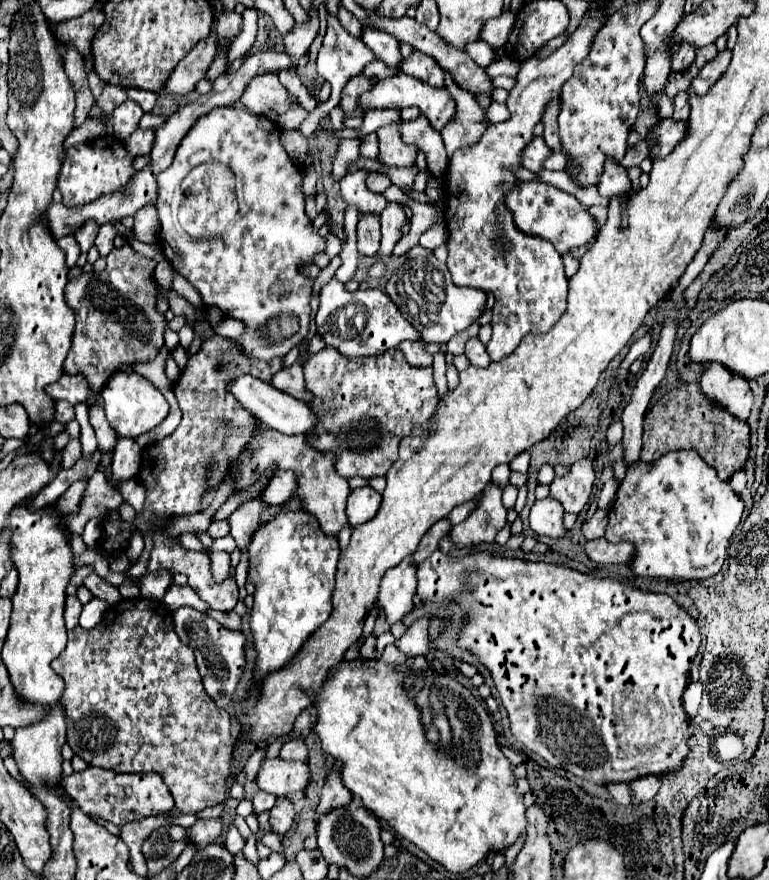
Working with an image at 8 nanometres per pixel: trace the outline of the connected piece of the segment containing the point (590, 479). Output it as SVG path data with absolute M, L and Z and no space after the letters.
M590 459L574 463L564 477L556 477L550 485L550 497L562 503L566 513L580 513L590 499L594 485L594 469Z

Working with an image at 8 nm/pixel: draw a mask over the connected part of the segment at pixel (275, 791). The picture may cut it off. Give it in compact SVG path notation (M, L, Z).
M280 757L264 761L256 775L258 787L276 797L286 797L286 795L298 793L298 791L304 793L308 789L310 781L312 781L312 777L310 777L308 763L282 761Z

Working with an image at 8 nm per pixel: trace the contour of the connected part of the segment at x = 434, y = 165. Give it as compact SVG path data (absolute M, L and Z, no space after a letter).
M419 115L418 119L398 119L398 133L402 141L416 151L422 151L426 155L428 171L434 177L440 177L446 171L448 165L448 155L444 149L442 135L432 129L428 119Z

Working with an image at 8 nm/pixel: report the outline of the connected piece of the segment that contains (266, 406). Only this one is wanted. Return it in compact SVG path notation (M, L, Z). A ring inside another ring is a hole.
M236 377L236 381L228 381L228 391L236 397L236 401L240 401L240 405L244 405L244 409L248 409L264 427L276 429L284 435L298 435L298 433L306 433L316 425L316 417L312 415L312 411L304 405L304 401L298 401L294 397L290 397L288 393L272 387L270 383L264 381L256 381L254 377Z

